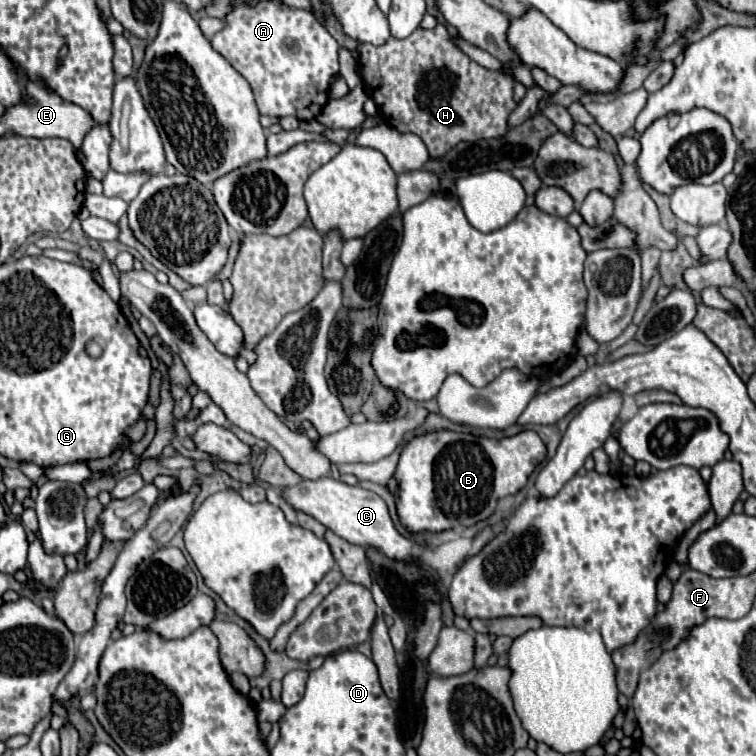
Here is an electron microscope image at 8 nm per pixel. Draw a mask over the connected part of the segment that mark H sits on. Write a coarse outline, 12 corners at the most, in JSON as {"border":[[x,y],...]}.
{"border":[[443,24],[361,44],[383,120],[433,158],[507,132],[513,78]]}

